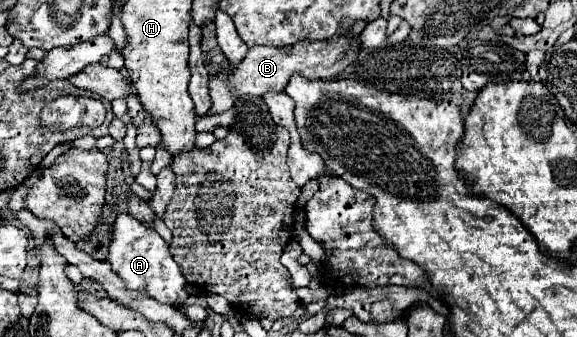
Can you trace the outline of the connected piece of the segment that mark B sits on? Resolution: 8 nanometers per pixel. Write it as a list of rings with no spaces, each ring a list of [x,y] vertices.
[[[341,30],[341,34],[333,36],[331,40],[323,42],[301,42],[287,48],[273,48],[273,46],[253,46],[247,56],[239,62],[239,66],[231,66],[229,70],[219,70],[217,74],[209,76],[209,96],[211,96],[211,108],[209,114],[219,114],[229,108],[233,108],[235,100],[241,96],[263,96],[269,90],[283,92],[289,84],[289,76],[301,74],[303,78],[319,78],[319,80],[331,80],[341,70],[345,70],[355,58],[357,58],[359,46],[351,40],[349,30]]]

